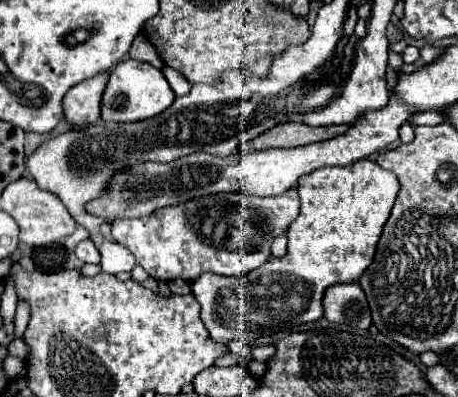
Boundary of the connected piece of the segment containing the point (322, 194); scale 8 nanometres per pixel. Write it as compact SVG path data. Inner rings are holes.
M361 159L353 165L345 165L345 167L323 167L323 169L317 169L309 175L303 175L299 179L299 199L301 199L301 211L299 211L299 217L289 225L289 231L287 231L287 255L283 257L273 257L269 259L265 265L261 265L261 269L255 269L253 273L245 275L245 277L221 277L221 275L213 275L213 273L203 273L193 285L191 285L191 291L195 295L195 299L199 301L201 305L201 321L205 323L209 335L213 337L213 341L217 343L225 343L229 345L231 341L247 341L247 343L255 343L259 337L269 337L273 333L279 333L279 331L287 331L287 327L293 327L293 325L303 325L303 323L311 323L311 321L319 321L323 317L323 293L327 287L331 285L337 285L337 283L355 283L359 281L361 273L365 273L367 265L373 261L373 255L375 255L375 249L377 249L377 241L381 237L381 231L383 231L383 225L385 221L389 219L389 213L395 205L395 195L399 191L399 181L397 177L393 177L391 171L385 171L383 167L379 167L377 163L369 161L369 159Z

